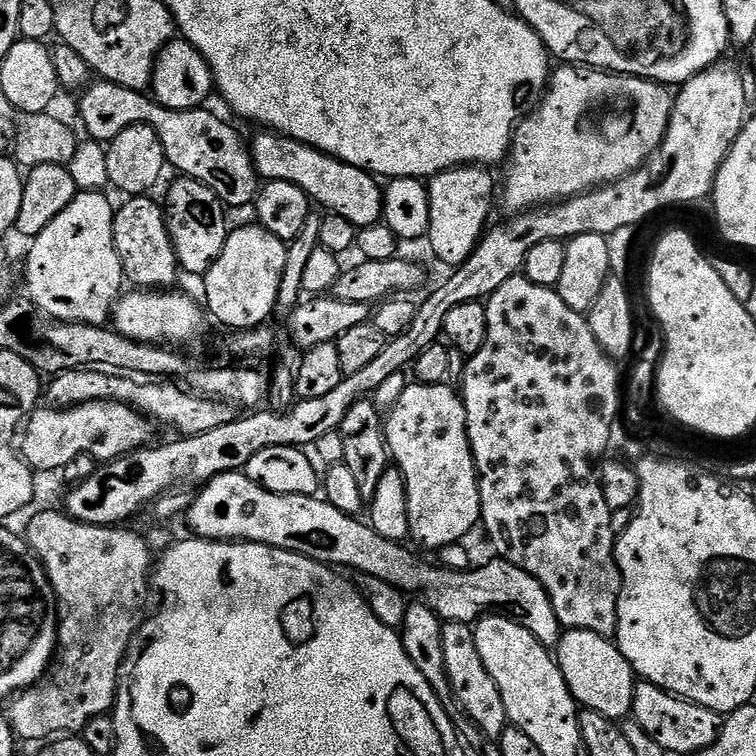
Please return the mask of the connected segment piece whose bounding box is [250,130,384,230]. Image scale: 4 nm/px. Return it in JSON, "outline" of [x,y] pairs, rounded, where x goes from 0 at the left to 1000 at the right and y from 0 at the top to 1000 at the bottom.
{"outline":[[[344,172],[340,176],[340,180],[331,185],[331,200],[333,218],[339,221],[339,230],[345,239],[389,241],[389,246],[403,254],[414,271],[423,274],[425,270],[430,275],[427,278],[430,282],[458,288],[458,294],[463,294],[474,304],[504,295],[508,283],[508,257],[504,239],[491,228],[479,225],[474,220],[463,220],[447,209],[433,206],[429,201],[411,196],[409,190],[385,185],[382,180],[373,180],[368,175]]]}

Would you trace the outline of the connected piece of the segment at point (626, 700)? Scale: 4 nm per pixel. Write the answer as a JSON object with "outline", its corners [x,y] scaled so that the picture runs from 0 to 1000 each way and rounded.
{"outline":[[[754,831],[742,840],[733,866],[754,918],[769,938],[790,942],[816,955],[824,954],[835,943],[844,896],[806,843]]]}

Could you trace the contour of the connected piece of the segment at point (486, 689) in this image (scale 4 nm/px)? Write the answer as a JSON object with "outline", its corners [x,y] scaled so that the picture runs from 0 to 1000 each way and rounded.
{"outline":[[[589,824],[585,833],[585,870],[590,873],[590,892],[601,931],[608,935],[607,940],[632,964],[636,975],[651,981],[660,980],[668,963],[673,962],[672,946],[664,918],[659,918],[659,907],[653,907],[653,897],[648,897],[648,892],[643,892],[643,881],[638,881],[628,835],[618,825]]]}

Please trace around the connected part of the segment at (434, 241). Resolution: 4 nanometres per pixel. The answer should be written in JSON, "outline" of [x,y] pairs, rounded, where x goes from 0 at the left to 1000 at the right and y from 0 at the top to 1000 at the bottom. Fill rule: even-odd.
{"outline":[[[615,220],[582,228],[565,239],[569,262],[569,299],[563,323],[591,352],[607,352],[624,339],[635,315],[647,300],[646,284],[651,280],[651,263],[659,259],[659,238],[640,220]]]}

